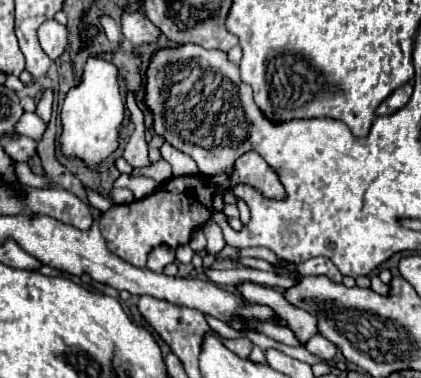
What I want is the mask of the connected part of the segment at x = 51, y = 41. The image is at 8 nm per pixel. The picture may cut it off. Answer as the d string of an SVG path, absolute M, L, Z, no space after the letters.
M54 19L42 23L40 29L38 29L40 47L42 47L42 51L44 51L52 61L58 59L58 57L64 53L64 49L66 49L66 37L68 37L66 27L60 25L60 23L56 23Z

